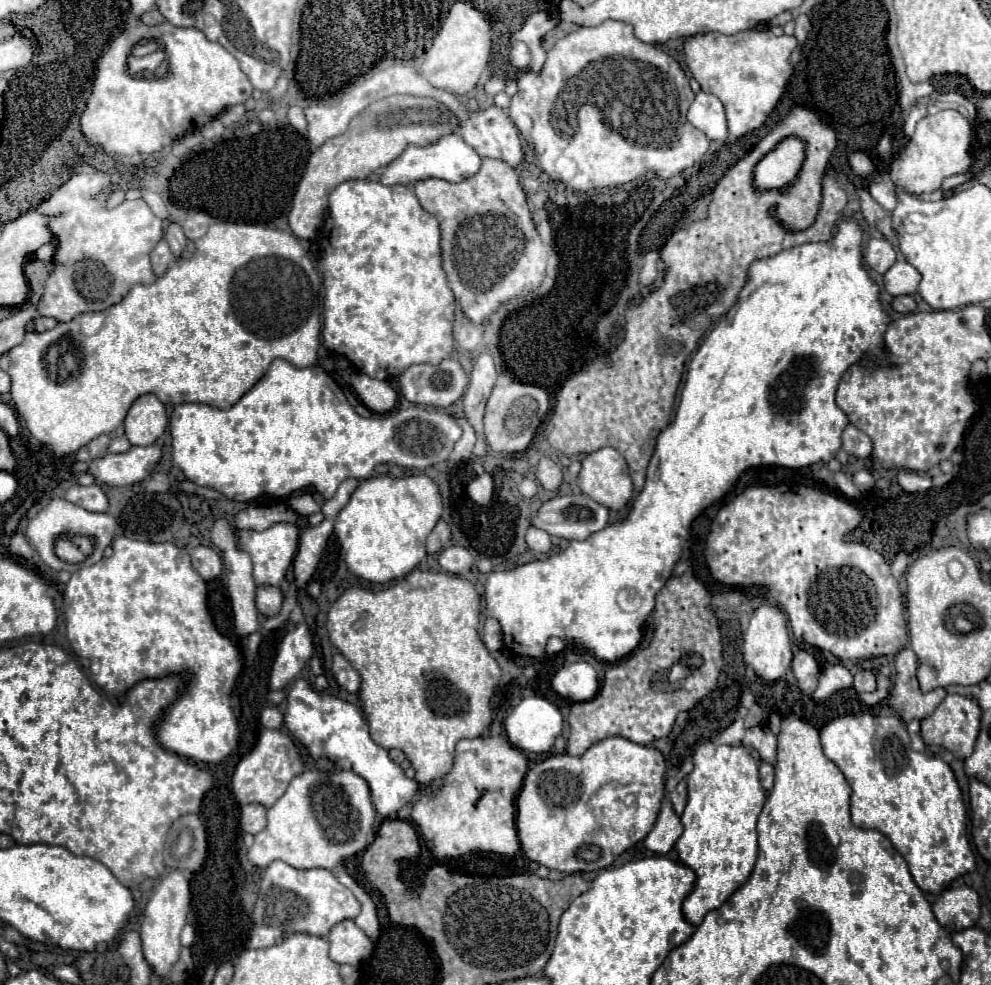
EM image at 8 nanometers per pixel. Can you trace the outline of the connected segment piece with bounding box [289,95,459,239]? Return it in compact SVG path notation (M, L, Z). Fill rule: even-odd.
M391 95L371 103L351 121L343 135L329 139L309 157L305 175L301 177L293 195L293 209L289 213L291 231L301 239L315 239L319 227L323 225L327 199L339 183L351 179L367 179L377 169L389 165L393 157L399 157L405 151L405 145L431 145L439 137L455 133L457 129L457 115L433 97Z

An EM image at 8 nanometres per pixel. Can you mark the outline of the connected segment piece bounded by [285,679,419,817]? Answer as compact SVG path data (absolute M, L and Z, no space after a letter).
M297 679L291 683L287 691L287 711L285 711L285 725L291 735L299 743L303 743L311 757L327 757L341 769L351 769L357 775L361 775L373 795L373 803L379 815L389 817L397 813L403 805L407 805L419 791L419 783L415 779L409 779L401 765L397 765L387 749L373 743L369 735L367 721L363 717L363 711L343 699L321 695L319 691L311 689L303 679Z

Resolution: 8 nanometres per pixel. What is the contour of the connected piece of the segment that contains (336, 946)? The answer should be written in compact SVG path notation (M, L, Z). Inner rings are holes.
M351 919L337 923L329 931L327 939L329 939L329 957L339 965L359 967L361 961L365 961L373 953L371 939Z

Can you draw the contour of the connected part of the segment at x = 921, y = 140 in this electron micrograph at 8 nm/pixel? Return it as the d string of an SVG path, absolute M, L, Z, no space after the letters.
M947 109L935 115L927 115L917 123L915 135L909 139L901 155L891 163L889 171L891 181L913 195L935 193L941 189L943 179L971 169L973 165L971 143L973 143L973 127L959 111Z

